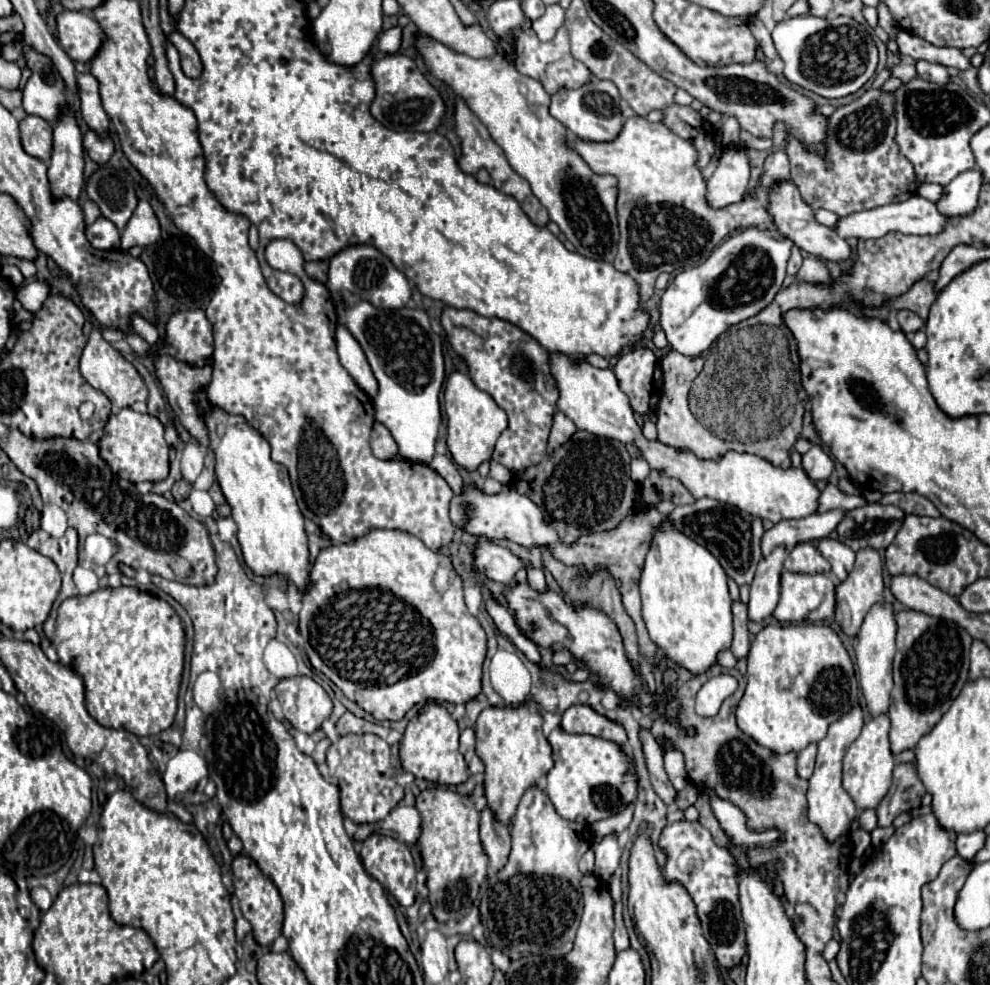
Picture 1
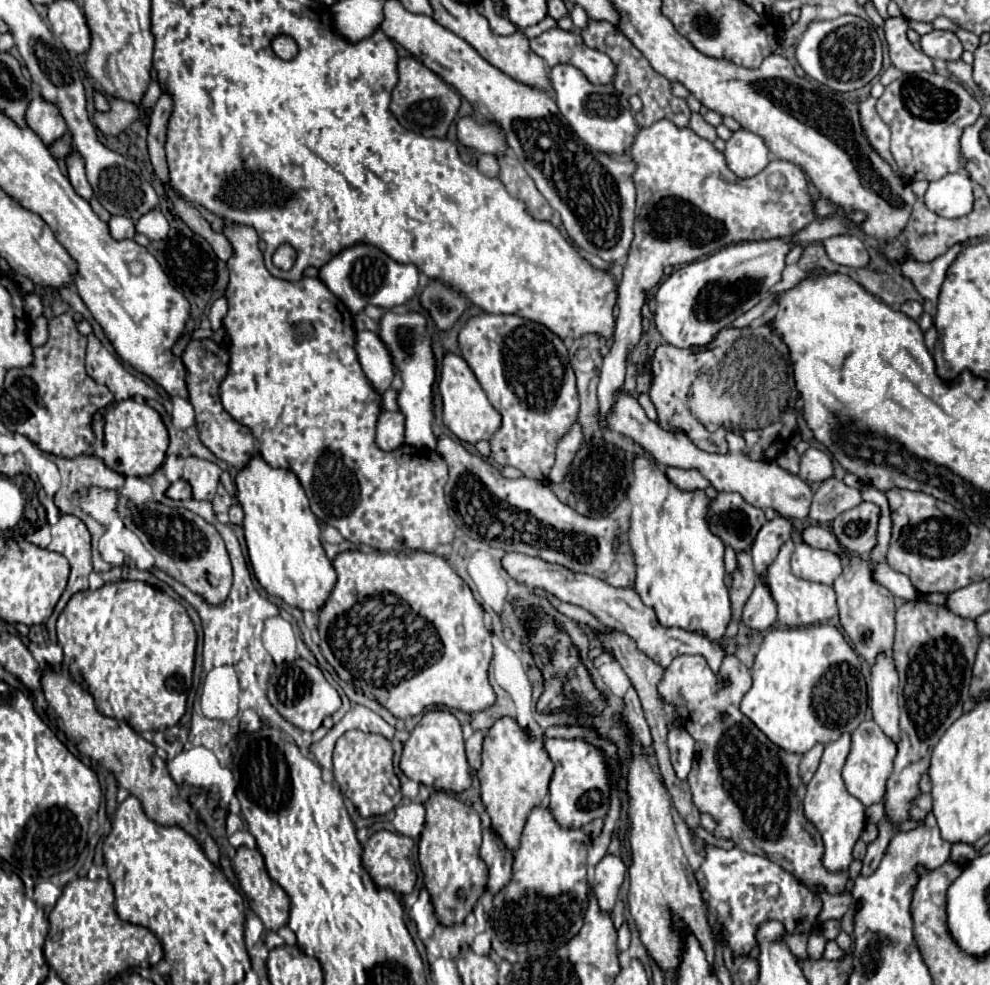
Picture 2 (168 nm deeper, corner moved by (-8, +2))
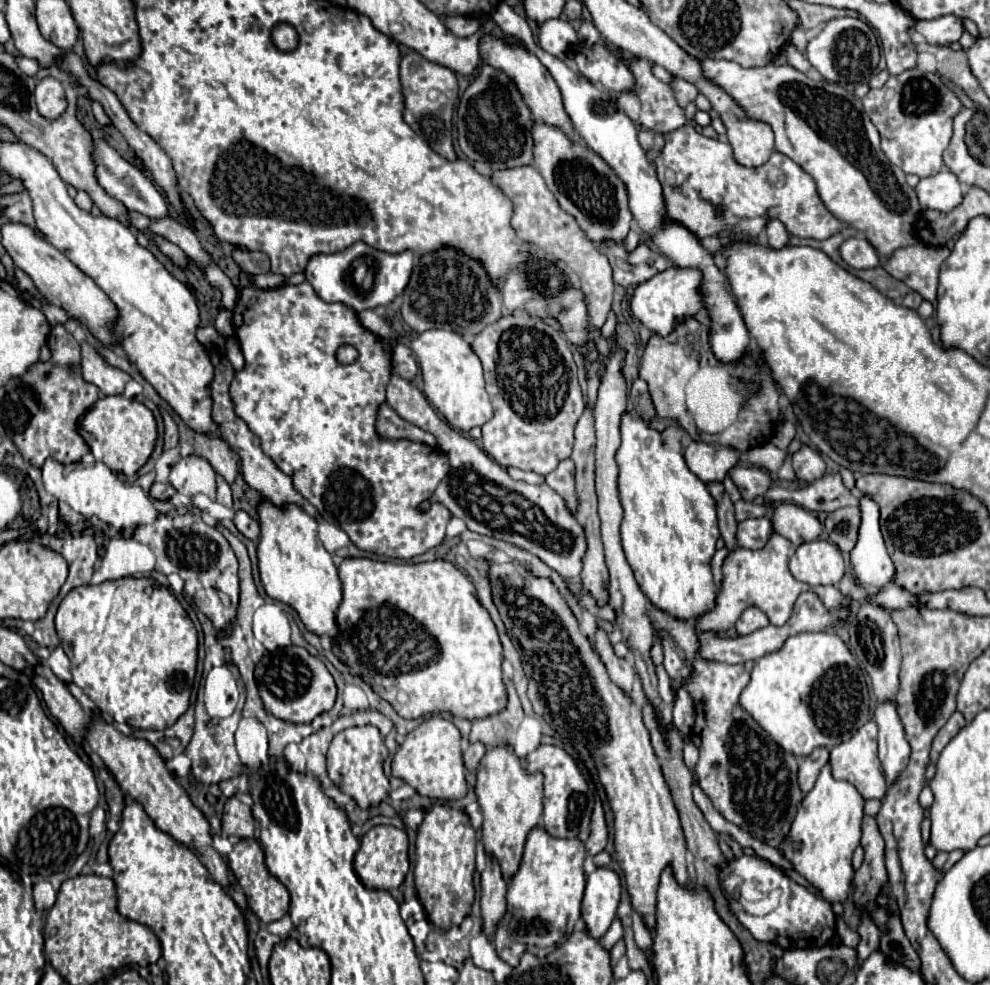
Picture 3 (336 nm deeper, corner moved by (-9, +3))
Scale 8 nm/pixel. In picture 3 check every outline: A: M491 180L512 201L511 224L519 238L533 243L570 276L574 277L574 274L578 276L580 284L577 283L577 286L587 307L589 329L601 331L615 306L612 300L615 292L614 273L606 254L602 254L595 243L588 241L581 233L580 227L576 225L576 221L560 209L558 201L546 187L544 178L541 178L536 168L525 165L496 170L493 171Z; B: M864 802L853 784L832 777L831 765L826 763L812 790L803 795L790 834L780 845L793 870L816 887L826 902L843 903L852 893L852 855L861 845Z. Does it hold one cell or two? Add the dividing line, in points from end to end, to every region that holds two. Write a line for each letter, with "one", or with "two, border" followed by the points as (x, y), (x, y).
A: one
B: one

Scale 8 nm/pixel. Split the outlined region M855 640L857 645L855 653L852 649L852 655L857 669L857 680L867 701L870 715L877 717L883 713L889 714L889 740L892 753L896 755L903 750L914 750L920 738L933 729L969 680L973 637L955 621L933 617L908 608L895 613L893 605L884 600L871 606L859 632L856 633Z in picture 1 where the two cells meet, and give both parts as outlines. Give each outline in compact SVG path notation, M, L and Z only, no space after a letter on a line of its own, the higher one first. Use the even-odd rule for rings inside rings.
M884 600L871 606L854 638L854 641L857 640L857 645L855 645L855 653L852 649L852 655L855 669L857 669L858 685L867 701L866 705L872 717L888 713L890 708L890 695L894 686L892 671L896 653L897 629L893 605Z
M905 608L896 613L896 653L893 660L894 686L891 691L889 740L891 751L896 755L903 750L914 750L920 738L929 733L939 718L948 711L961 688L969 680L970 648L973 637L955 621L944 620Z

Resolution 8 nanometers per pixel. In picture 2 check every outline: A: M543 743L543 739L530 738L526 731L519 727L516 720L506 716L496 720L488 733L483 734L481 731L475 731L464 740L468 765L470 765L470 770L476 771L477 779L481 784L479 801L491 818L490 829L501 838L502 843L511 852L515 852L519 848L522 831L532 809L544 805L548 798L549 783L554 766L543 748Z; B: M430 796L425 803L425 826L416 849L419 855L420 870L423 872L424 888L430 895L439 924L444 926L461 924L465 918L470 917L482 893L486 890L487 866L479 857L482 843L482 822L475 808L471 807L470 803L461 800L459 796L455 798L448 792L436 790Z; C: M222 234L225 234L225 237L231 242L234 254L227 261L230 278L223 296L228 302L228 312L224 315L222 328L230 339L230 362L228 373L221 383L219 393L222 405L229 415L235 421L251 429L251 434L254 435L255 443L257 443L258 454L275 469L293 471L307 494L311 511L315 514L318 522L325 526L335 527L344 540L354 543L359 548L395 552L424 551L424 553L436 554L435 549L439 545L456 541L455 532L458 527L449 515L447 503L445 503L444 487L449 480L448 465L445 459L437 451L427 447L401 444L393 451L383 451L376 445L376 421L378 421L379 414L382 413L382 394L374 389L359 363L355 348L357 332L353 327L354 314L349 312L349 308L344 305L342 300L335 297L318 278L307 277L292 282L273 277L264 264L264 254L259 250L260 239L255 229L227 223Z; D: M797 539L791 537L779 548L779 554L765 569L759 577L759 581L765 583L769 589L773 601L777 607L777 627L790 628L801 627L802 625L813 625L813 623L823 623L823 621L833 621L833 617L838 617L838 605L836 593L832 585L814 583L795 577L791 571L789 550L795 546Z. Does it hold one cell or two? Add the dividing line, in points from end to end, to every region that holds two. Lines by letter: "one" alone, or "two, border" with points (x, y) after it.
A: two, border (484, 734), (481, 745), (481, 764), (476, 771)
B: one
C: one
D: one

